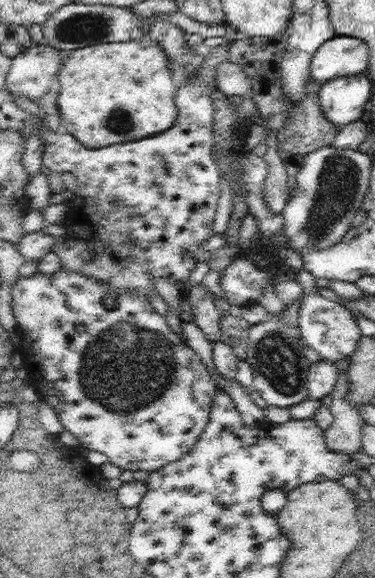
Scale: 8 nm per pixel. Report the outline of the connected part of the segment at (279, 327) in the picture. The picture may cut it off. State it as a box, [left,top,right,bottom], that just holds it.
[248,315,312,408]

